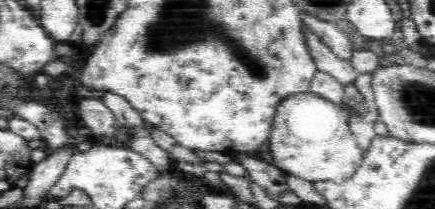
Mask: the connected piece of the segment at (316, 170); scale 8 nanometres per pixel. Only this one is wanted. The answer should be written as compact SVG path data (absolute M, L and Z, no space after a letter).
M309 92L284 101L269 137L274 166L278 165L286 175L296 175L311 182L333 180L346 183L351 177L356 177L366 155L360 151L356 137L348 129L349 119L342 106Z

